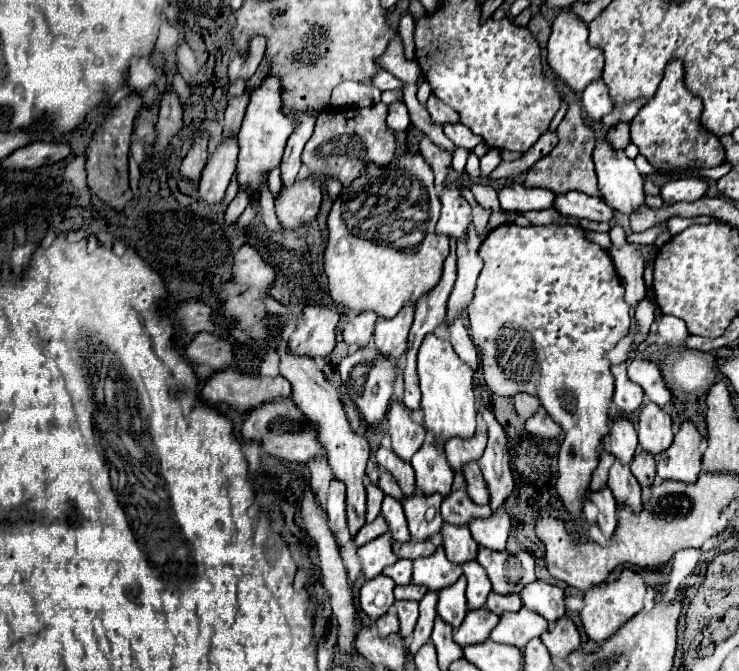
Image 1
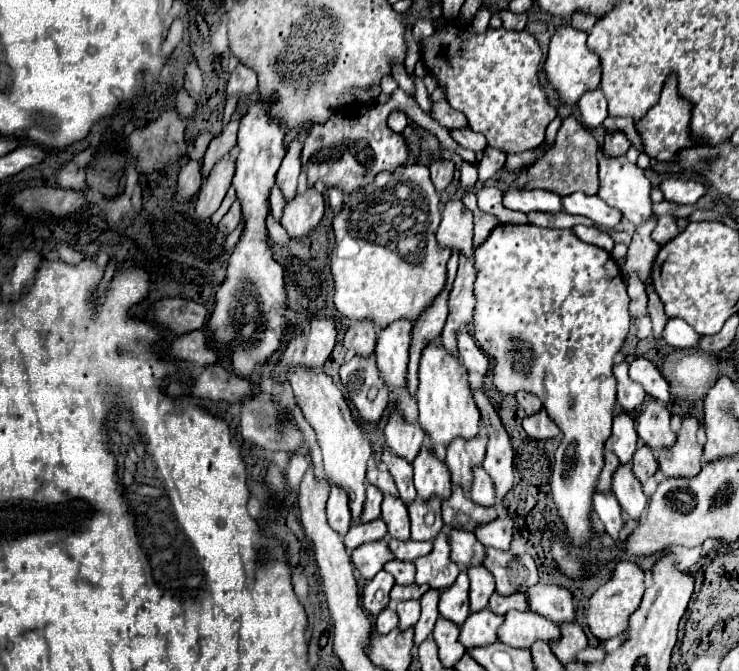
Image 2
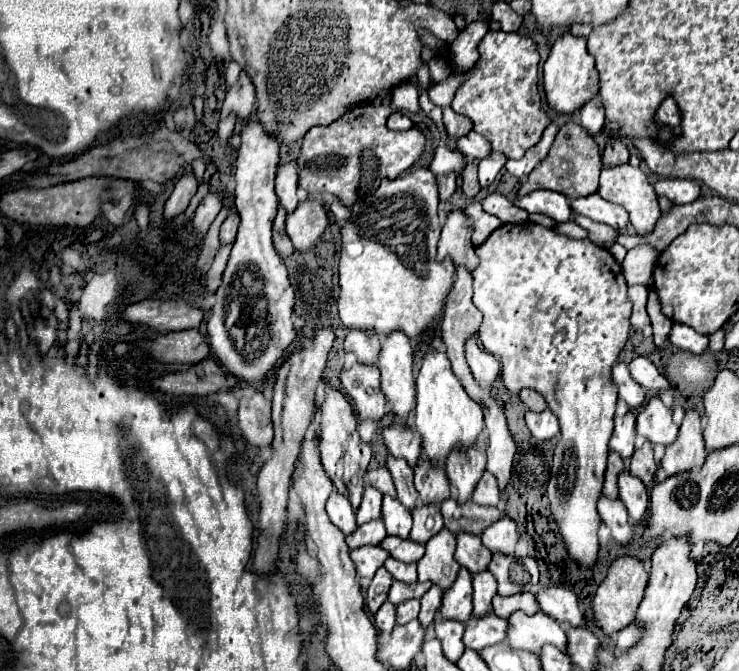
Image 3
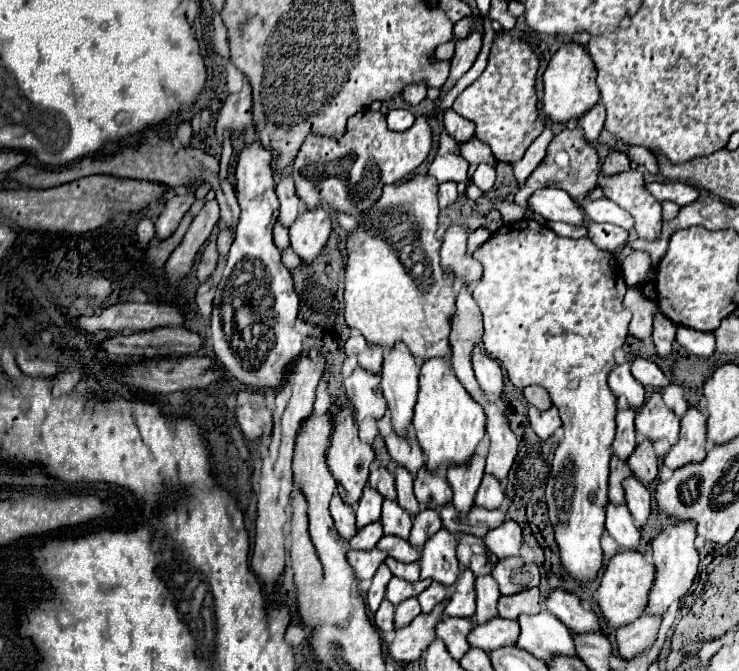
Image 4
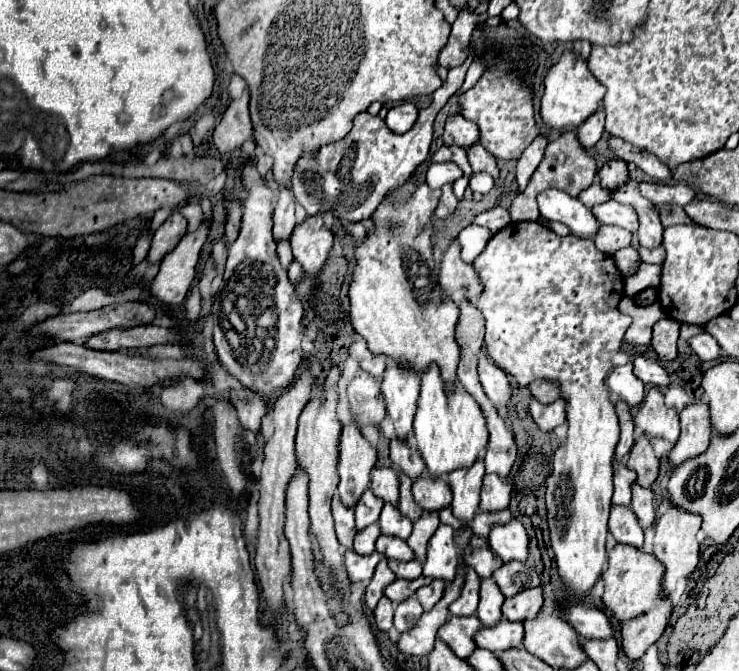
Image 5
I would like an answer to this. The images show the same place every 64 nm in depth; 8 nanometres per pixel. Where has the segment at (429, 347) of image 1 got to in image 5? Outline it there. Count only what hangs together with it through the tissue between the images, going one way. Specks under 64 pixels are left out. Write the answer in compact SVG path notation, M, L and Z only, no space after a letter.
M432 364L420 378L422 378L422 388L420 388L418 412L414 418L414 434L418 440L418 452L426 462L430 476L432 478L446 476L452 470L472 466L478 458L478 450L482 448L482 444L488 444L486 420L480 406L462 388L462 384L456 384L456 388L448 392L444 388L436 364Z

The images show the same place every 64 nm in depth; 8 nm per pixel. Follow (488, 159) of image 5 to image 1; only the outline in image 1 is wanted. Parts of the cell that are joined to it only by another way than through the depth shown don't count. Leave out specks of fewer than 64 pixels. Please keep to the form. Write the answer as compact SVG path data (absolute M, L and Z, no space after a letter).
M450 124L450 126L444 126L444 134L458 146L458 148L466 148L466 150L474 150L482 138L478 134L472 134L466 126L462 124Z

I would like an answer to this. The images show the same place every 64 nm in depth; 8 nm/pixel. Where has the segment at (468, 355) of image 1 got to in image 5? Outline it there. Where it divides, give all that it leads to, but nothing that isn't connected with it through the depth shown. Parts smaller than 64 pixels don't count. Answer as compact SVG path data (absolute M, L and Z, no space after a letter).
M482 354L480 362L478 362L478 374L480 374L482 388L484 388L486 396L494 402L494 406L496 408L508 406L510 398L512 398L512 388L510 388L506 372L500 370L488 356Z

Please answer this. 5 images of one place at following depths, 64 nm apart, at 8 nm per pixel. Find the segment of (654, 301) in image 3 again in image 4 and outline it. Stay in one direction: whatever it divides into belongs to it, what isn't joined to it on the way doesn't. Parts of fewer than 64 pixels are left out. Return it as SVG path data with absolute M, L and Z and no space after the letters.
M656 314L652 338L654 338L654 346L658 350L658 356L664 358L664 356L672 354L672 344L676 340L676 330L678 330L678 326L672 320L668 320L664 314Z

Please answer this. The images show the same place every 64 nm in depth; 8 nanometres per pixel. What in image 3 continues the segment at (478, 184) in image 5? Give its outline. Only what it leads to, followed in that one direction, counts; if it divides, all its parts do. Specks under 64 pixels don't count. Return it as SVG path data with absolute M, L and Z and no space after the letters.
M492 152L488 158L480 160L480 164L478 164L478 182L480 182L480 186L488 188L494 182L498 170L504 164L506 164L506 158L500 152Z

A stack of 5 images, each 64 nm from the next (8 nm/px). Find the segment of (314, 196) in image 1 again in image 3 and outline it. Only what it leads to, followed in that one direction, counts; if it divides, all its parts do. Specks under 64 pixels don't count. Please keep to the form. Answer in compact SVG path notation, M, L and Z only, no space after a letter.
M320 198L300 202L300 206L286 218L286 232L298 252L316 248L324 230L328 228L328 214Z

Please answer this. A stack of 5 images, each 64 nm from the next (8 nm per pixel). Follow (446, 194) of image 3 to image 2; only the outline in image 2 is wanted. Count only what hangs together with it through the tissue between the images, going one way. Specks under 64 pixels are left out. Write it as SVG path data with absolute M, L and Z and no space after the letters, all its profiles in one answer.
M436 158L432 162L432 166L430 166L430 172L432 172L432 182L434 182L438 194L442 194L450 186L450 182L454 178L454 162Z

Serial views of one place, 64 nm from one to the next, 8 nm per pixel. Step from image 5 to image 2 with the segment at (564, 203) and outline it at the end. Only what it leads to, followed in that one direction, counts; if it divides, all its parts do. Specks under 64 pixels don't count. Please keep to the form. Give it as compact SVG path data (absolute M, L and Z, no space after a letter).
M510 190L504 194L504 206L520 212L562 212L562 198L550 190Z

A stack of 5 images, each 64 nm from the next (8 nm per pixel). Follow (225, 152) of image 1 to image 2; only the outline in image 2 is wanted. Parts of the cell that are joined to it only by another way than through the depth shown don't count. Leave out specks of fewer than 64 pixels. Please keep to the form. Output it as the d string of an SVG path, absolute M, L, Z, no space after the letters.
M224 156L210 172L208 182L200 190L200 198L196 202L196 218L212 218L212 214L220 208L220 202L226 196L226 190L230 188L234 174L234 158Z

